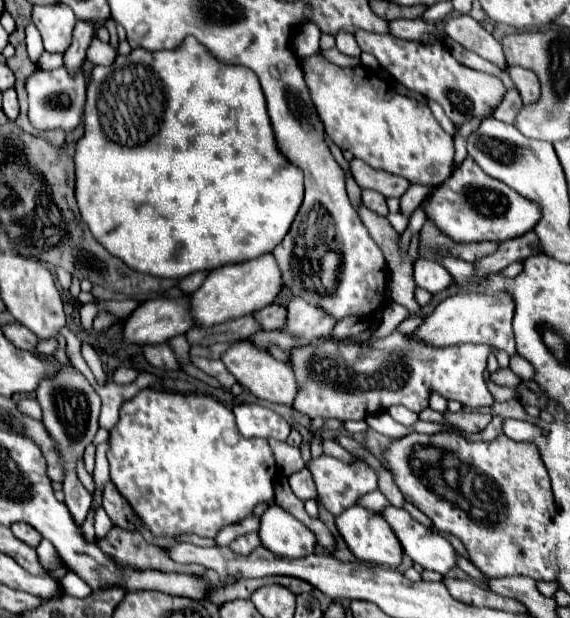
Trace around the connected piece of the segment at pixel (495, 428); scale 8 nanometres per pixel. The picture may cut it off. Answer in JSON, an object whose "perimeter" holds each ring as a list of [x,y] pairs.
{"perimeter":[[[492,418],[492,422],[486,426],[486,430],[484,432],[480,432],[480,434],[468,434],[468,432],[462,432],[464,434],[464,438],[466,440],[492,440],[492,438],[496,438],[496,436],[500,436],[502,434],[502,418]]]}

